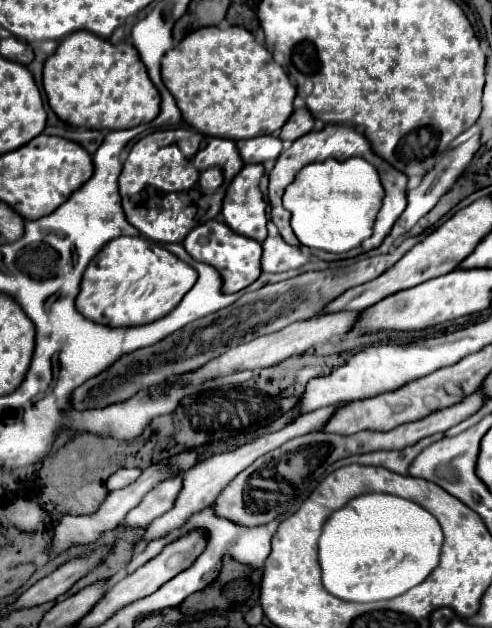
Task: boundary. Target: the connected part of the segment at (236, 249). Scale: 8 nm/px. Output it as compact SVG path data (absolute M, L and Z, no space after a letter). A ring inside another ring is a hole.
M212 219L206 221L198 227L194 227L186 239L184 239L184 247L186 251L202 263L208 263L212 267L218 269L218 273L222 275L222 291L224 293L236 293L244 287L248 287L250 283L254 283L260 275L260 257L262 257L262 245L250 237L238 235L234 233L224 221L220 219Z

